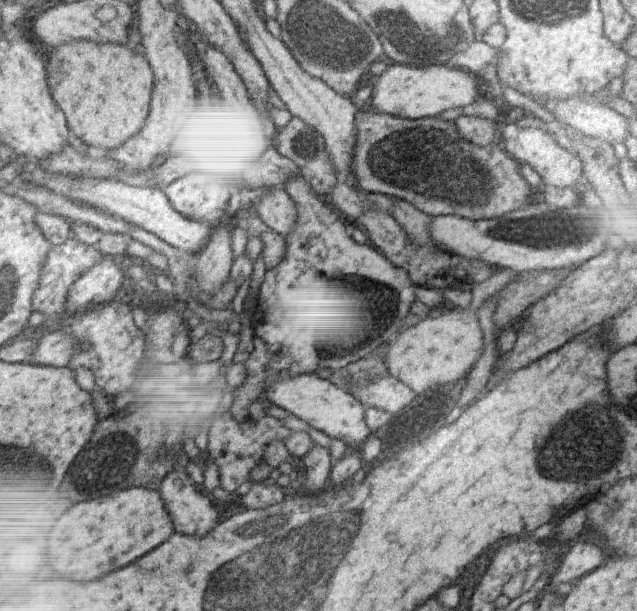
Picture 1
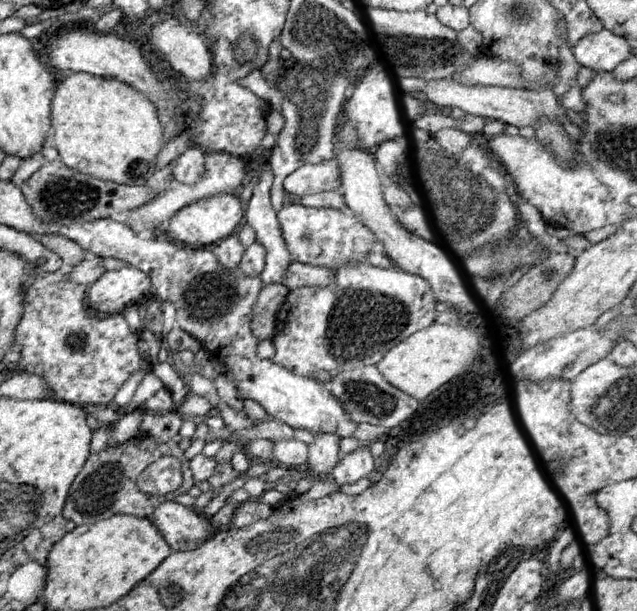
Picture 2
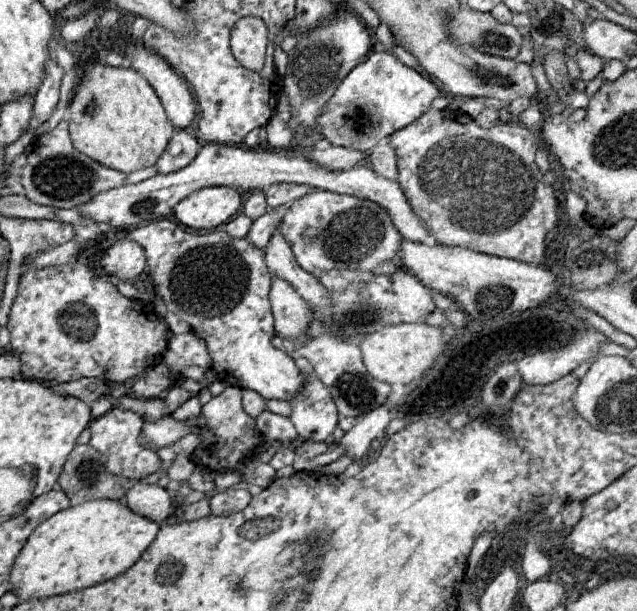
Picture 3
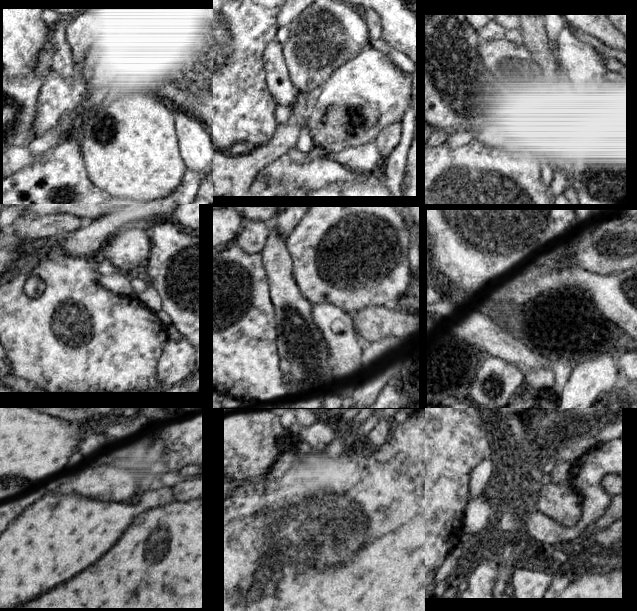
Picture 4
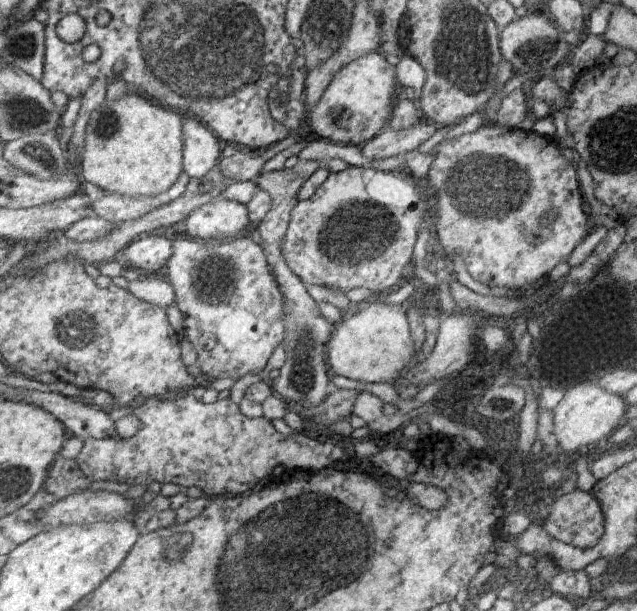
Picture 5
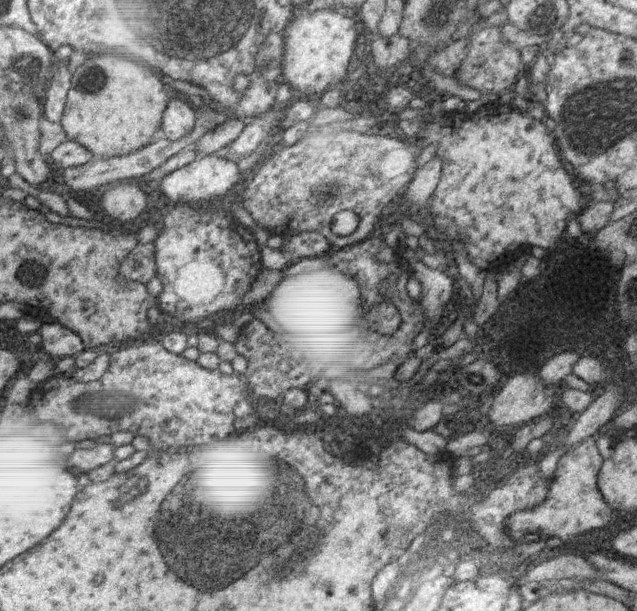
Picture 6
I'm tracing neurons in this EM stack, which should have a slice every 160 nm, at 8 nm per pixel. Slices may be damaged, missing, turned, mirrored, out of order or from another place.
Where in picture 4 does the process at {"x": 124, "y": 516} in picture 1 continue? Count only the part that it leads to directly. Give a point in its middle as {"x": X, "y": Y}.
{"x": 54, "y": 541}

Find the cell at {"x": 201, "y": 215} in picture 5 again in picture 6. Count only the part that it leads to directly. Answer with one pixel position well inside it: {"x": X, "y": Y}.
{"x": 211, "y": 177}

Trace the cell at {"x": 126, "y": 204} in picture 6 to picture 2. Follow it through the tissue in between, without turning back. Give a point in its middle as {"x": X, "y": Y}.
{"x": 115, "y": 290}

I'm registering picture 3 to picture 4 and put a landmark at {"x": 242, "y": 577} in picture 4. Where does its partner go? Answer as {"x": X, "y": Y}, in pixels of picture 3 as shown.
{"x": 238, "y": 589}

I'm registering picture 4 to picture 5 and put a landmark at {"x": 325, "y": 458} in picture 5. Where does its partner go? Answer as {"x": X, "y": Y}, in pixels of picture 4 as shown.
{"x": 328, "y": 444}

